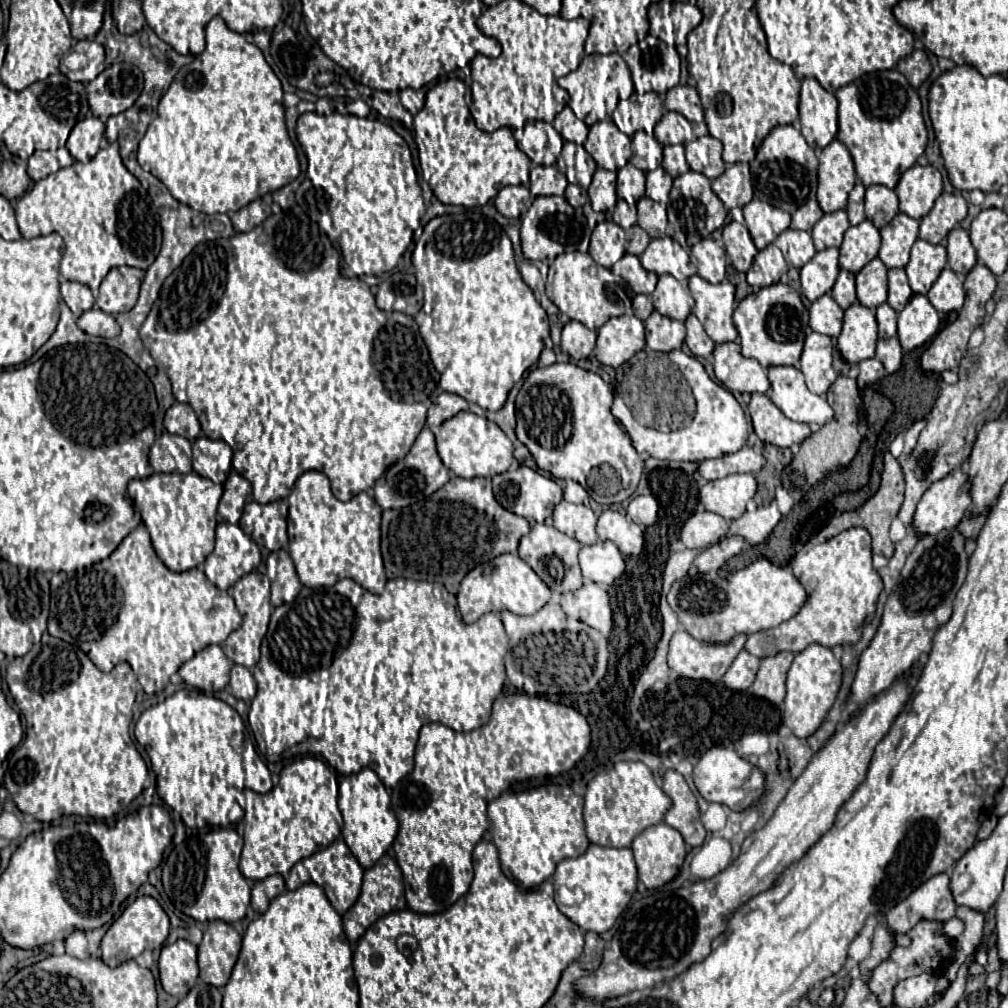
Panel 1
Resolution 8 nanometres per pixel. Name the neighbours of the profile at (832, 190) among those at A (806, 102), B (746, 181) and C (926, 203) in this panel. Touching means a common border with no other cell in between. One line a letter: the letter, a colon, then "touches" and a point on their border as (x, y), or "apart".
A: touches (827, 144)
B: apart
C: apart

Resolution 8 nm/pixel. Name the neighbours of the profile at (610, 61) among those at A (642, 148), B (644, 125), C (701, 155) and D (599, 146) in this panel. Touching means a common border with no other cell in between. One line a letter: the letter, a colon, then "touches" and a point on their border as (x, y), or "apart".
A: apart
B: touches (618, 102)
C: apart
D: touches (599, 120)

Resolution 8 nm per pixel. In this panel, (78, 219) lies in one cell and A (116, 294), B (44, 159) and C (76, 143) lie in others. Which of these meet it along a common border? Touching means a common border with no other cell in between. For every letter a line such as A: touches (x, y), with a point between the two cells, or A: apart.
A: touches (117, 266)
B: touches (46, 175)
C: touches (91, 158)

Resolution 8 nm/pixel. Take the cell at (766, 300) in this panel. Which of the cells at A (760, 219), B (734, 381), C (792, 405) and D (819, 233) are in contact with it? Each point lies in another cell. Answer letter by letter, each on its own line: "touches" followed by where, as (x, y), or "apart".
A: apart
B: touches (750, 357)
C: touches (780, 365)
D: apart

